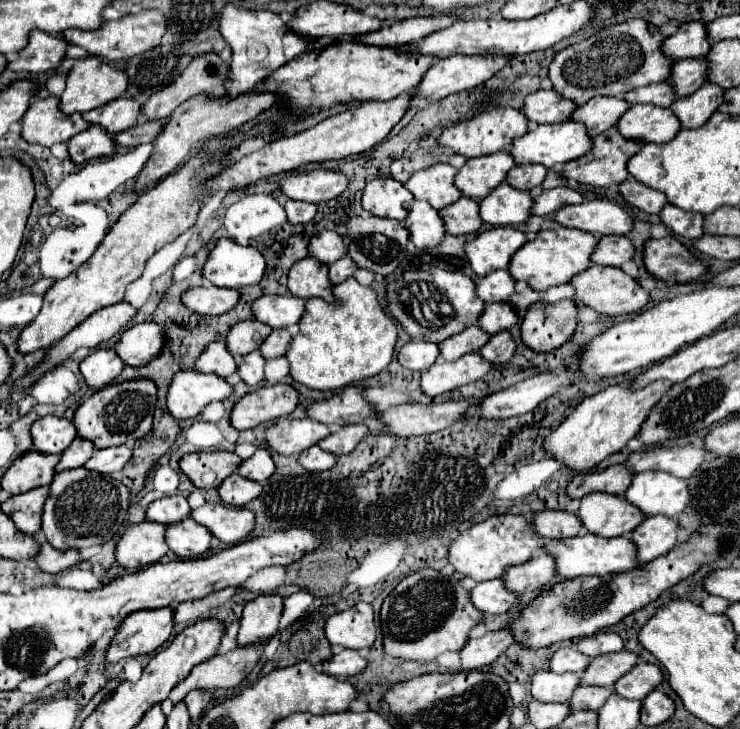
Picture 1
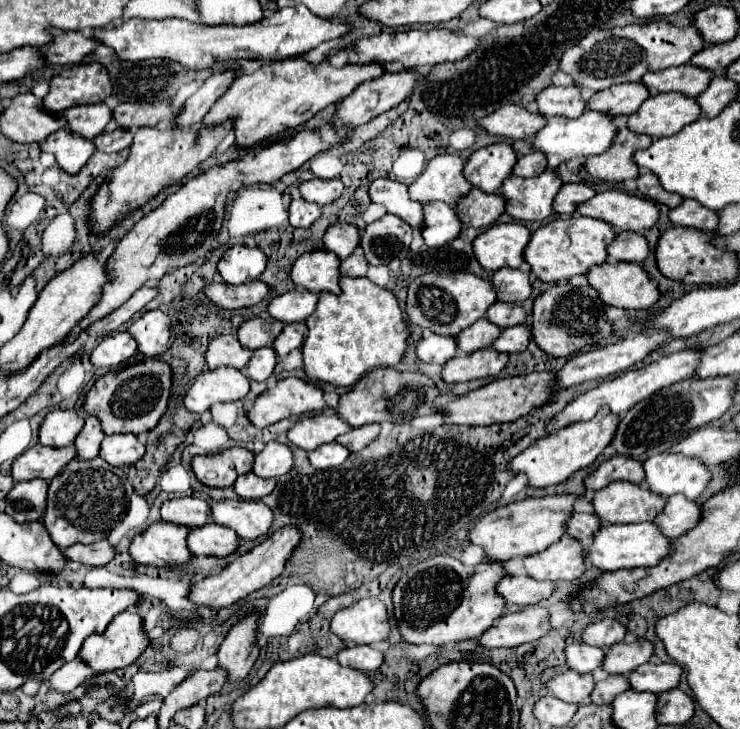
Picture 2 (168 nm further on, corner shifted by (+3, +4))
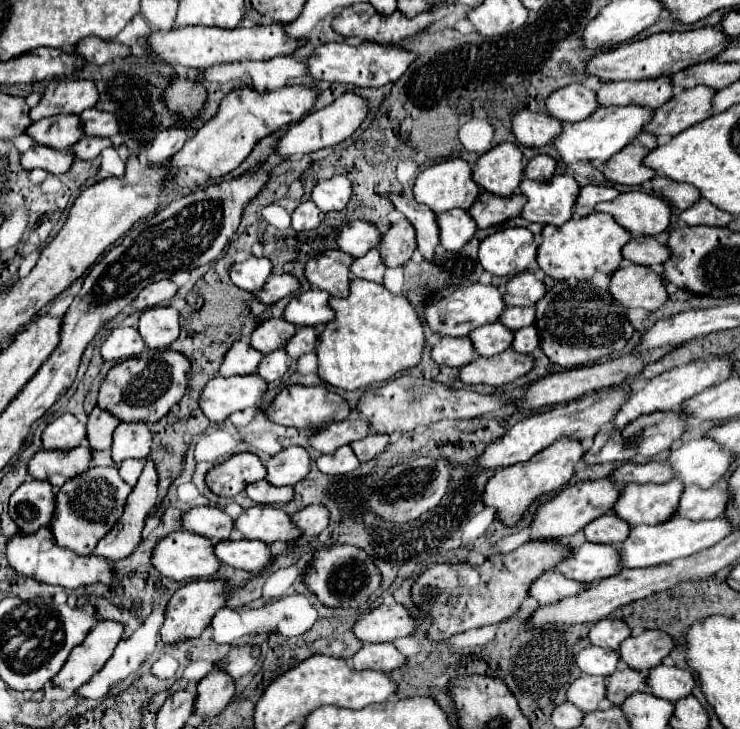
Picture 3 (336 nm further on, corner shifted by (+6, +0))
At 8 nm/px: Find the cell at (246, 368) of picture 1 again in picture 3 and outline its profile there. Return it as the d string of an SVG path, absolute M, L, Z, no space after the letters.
M280 348L280 350L264 356L264 360L262 360L260 366L258 366L258 374L260 374L266 382L274 382L274 380L282 378L282 376L288 372L288 364L290 364L288 354L284 352L284 348Z

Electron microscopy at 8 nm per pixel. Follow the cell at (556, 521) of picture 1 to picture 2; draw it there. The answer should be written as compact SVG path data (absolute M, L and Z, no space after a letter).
M573 512L565 524L565 534L575 536L575 540L579 540L581 544L587 544L597 528L599 528L599 518L595 514Z

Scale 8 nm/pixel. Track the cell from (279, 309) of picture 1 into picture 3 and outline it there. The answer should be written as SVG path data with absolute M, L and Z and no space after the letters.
M308 290L302 294L296 294L290 298L284 320L292 322L294 326L324 326L328 320L332 320L334 312L328 308L328 292L324 290Z

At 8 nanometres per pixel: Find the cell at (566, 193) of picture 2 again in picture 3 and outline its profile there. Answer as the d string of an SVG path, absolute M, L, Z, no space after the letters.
M590 184L590 186L584 186L580 188L580 196L576 200L576 206L574 206L574 214L576 216L588 216L594 212L594 206L598 202L604 202L604 200L612 200L616 198L620 192L612 186L598 186L598 184Z

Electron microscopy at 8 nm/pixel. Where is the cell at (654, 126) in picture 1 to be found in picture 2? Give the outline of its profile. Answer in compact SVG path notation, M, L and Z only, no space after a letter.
M655 94L649 96L637 112L633 112L627 120L627 128L637 134L649 134L653 138L673 136L683 126L695 122L699 118L699 106L695 98L687 98L683 94Z

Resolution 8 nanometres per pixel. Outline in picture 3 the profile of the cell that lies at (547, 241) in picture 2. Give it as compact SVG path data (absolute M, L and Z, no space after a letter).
M592 212L580 220L568 220L562 226L544 226L544 242L538 248L540 268L556 280L590 280L596 272L614 274L622 264L622 246L630 240L630 232L624 230L610 214Z

